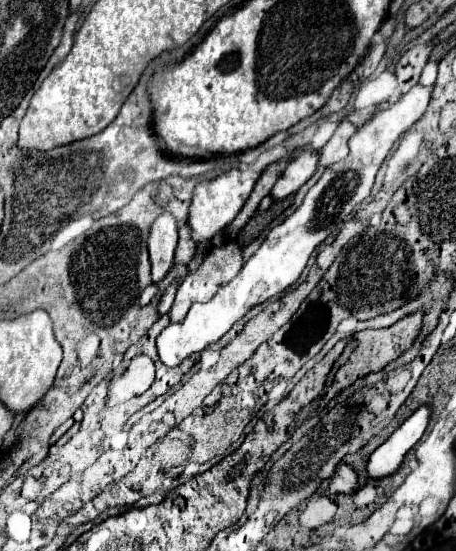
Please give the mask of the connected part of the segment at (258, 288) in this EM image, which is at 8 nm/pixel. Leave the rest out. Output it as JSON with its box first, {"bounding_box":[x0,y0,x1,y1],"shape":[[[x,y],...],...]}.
{"bounding_box":[156,85,432,367],"shape":[[[416,85],[406,95],[402,95],[394,105],[380,111],[370,123],[362,125],[356,131],[356,135],[350,139],[350,155],[324,171],[318,183],[310,187],[300,209],[268,233],[262,247],[246,261],[242,271],[228,285],[224,285],[212,297],[212,301],[194,303],[182,323],[168,325],[158,335],[156,341],[158,357],[166,367],[176,367],[192,353],[202,351],[208,345],[216,343],[252,307],[262,305],[264,301],[282,293],[284,289],[288,289],[298,281],[312,251],[338,229],[338,225],[352,213],[356,205],[360,205],[370,195],[380,165],[384,163],[392,145],[402,137],[402,133],[406,133],[424,115],[430,95],[432,87]]]}

